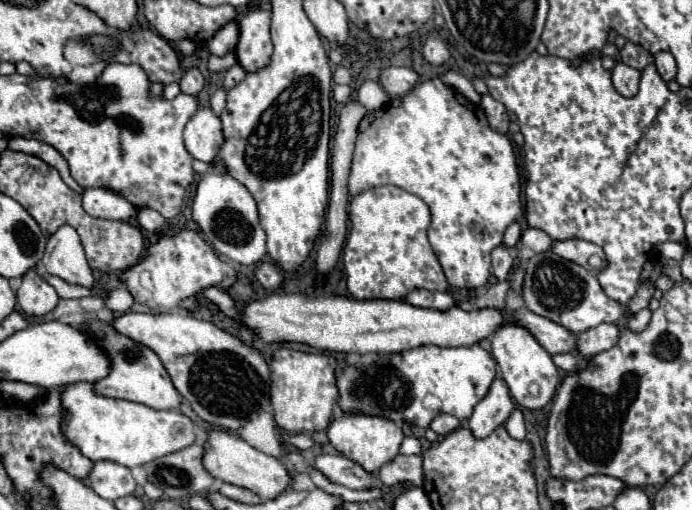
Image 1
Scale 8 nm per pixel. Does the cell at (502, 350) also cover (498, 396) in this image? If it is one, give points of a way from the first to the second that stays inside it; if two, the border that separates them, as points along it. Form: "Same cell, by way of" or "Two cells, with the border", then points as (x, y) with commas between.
Two cells, with the border (499, 377), (502, 378), (502, 380), (505, 382), (505, 385), (507, 385), (512, 400), (515, 402), (516, 405)

